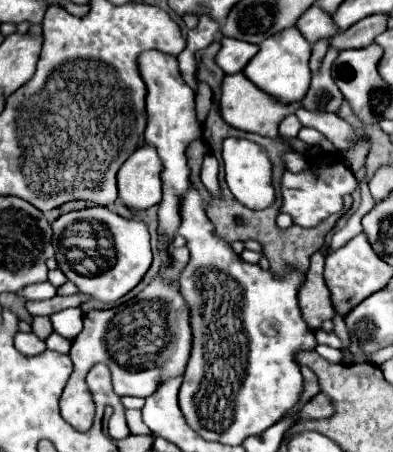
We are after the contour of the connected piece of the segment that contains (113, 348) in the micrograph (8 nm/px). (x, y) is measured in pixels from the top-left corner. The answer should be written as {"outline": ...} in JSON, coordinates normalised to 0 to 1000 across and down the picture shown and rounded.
{"outline":[[[407,606],[346,655],[346,690],[321,686],[321,681],[280,681],[280,686],[229,686],[214,699],[214,730],[183,752],[183,774],[178,792],[188,801],[188,823],[163,858],[163,872],[153,881],[153,907],[158,925],[188,942],[204,956],[219,956],[234,947],[234,925],[239,925],[239,885],[234,872],[214,845],[219,823],[249,805],[265,801],[285,819],[285,845],[290,845],[290,867],[300,876],[356,876],[377,881],[392,872],[392,863],[407,854],[407,845],[427,836],[448,836],[468,827],[468,810],[478,805],[478,783],[489,774],[489,726],[483,726],[483,699],[478,699],[478,677],[453,642],[448,619],[422,619]]]}

